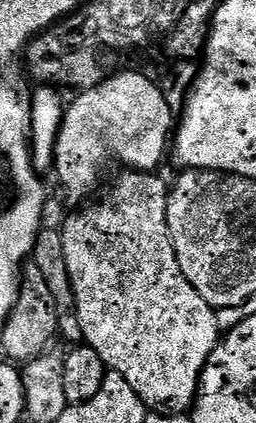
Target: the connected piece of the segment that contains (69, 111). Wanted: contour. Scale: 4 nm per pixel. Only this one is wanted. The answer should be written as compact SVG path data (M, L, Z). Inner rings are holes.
M122 70L119 74L114 74L111 76L103 77L102 82L99 86L94 86L91 90L83 90L77 95L78 98L74 103L67 105L65 107L65 114L62 118L62 127L61 134L58 136L58 140L55 144L54 152L54 165L53 173L58 173L58 178L62 181L62 186L70 194L75 194L76 197L82 198L85 196L89 190L94 190L98 186L98 173L101 172L105 166L110 166L113 162L123 162L123 167L132 169L132 170L145 170L147 172L157 171L159 168L158 165L162 162L162 157L165 156L166 150L168 154L168 147L172 142L172 131L176 126L176 114L174 118L174 110L170 107L170 102L166 99L166 94L149 78L146 74L141 74L138 70Z

